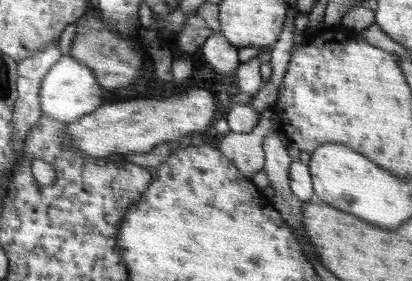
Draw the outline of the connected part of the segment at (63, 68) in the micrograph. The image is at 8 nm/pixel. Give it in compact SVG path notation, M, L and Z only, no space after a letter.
M62 55L57 61L42 79L39 90L40 108L44 115L63 123L70 123L85 114L94 112L102 105L104 88L97 81L93 71L88 66L80 64L78 59L70 55Z

